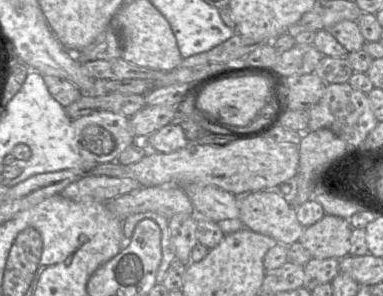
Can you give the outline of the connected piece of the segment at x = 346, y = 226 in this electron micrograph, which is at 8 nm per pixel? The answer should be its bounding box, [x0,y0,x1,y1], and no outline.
[299,214,352,260]

